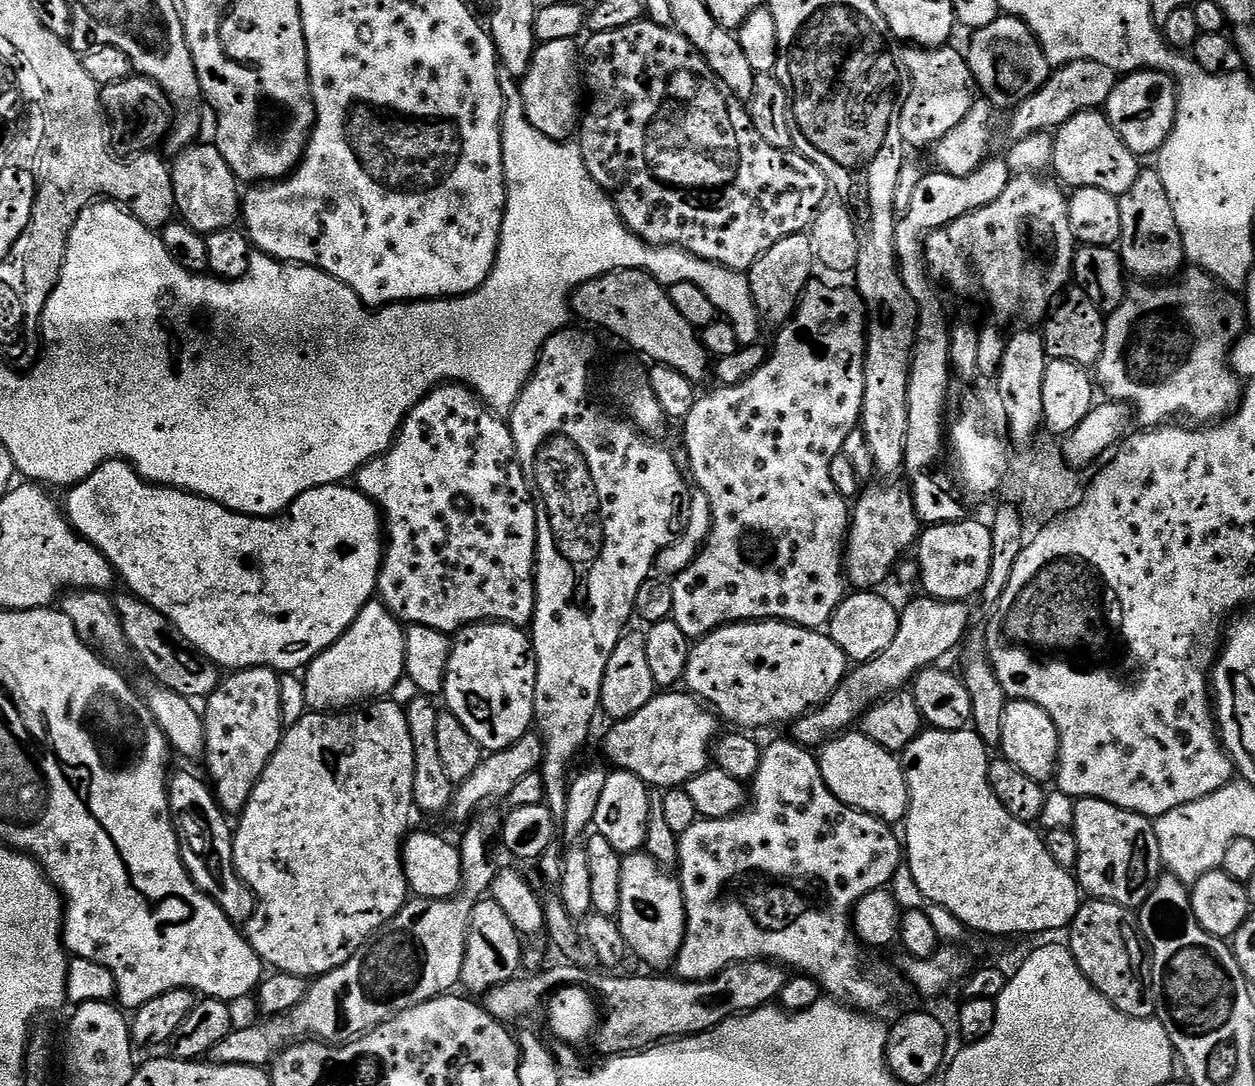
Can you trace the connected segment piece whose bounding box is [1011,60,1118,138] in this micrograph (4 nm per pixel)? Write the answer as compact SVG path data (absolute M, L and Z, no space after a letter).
M1071 60L1069 64L1057 67L1033 96L1019 101L1011 109L1013 134L1022 138L1035 137L1037 134L1060 128L1079 112L1103 109L1117 79L1118 74L1114 69L1093 60Z

